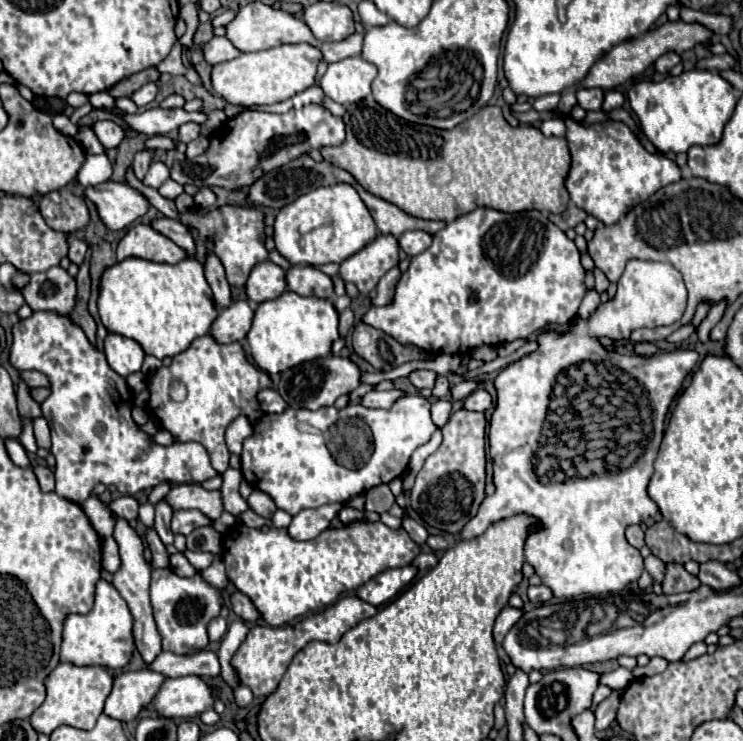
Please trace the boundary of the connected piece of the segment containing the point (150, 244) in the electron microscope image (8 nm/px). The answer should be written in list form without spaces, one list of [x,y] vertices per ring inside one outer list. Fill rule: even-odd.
[[[150,224],[134,226],[118,244],[118,262],[126,258],[144,258],[152,262],[176,264],[188,258],[188,252],[174,244],[170,238],[156,232]]]

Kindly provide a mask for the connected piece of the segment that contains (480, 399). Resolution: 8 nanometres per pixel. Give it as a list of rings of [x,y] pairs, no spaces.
[[[478,388],[476,392],[472,392],[464,402],[464,408],[474,412],[486,412],[490,406],[492,406],[492,396],[484,388]]]

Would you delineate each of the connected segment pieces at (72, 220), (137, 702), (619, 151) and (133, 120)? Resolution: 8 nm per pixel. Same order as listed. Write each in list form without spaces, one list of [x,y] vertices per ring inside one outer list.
[[[66,188],[42,196],[38,208],[40,208],[40,214],[46,220],[46,224],[52,230],[58,230],[64,234],[82,230],[90,220],[86,200],[74,196]]]
[[[148,668],[136,672],[124,672],[114,680],[114,688],[106,700],[104,712],[120,722],[134,720],[140,710],[156,696],[164,676]]]
[[[558,108],[554,112],[564,122],[567,119],[566,140],[572,154],[572,166],[566,178],[566,190],[578,208],[586,210],[602,224],[618,222],[620,216],[632,210],[636,204],[644,202],[660,188],[680,180],[680,168],[676,162],[650,154],[624,122],[606,120],[584,126],[566,117]]]
[[[150,108],[146,112],[125,115],[125,121],[134,128],[136,132],[142,132],[146,136],[156,136],[156,134],[168,134],[174,128],[180,128],[186,122],[196,122],[202,124],[206,120],[204,112],[186,112],[184,108],[174,108],[174,110],[164,110],[164,108]]]

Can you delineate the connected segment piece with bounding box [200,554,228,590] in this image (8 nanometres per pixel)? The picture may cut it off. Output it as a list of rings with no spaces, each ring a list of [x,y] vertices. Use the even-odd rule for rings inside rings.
[[[216,554],[212,564],[200,572],[202,578],[216,590],[222,590],[228,586],[228,576],[226,576],[226,570],[224,570],[224,562],[222,562],[222,556]]]

